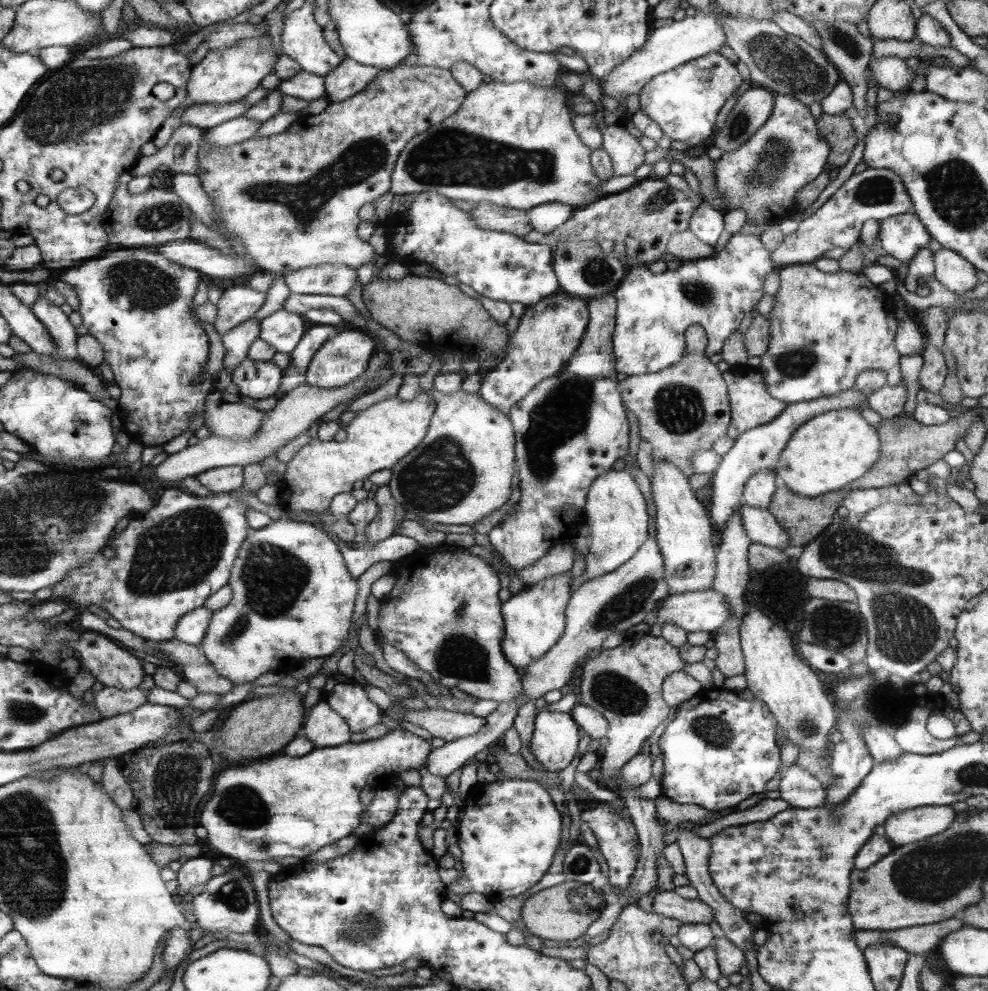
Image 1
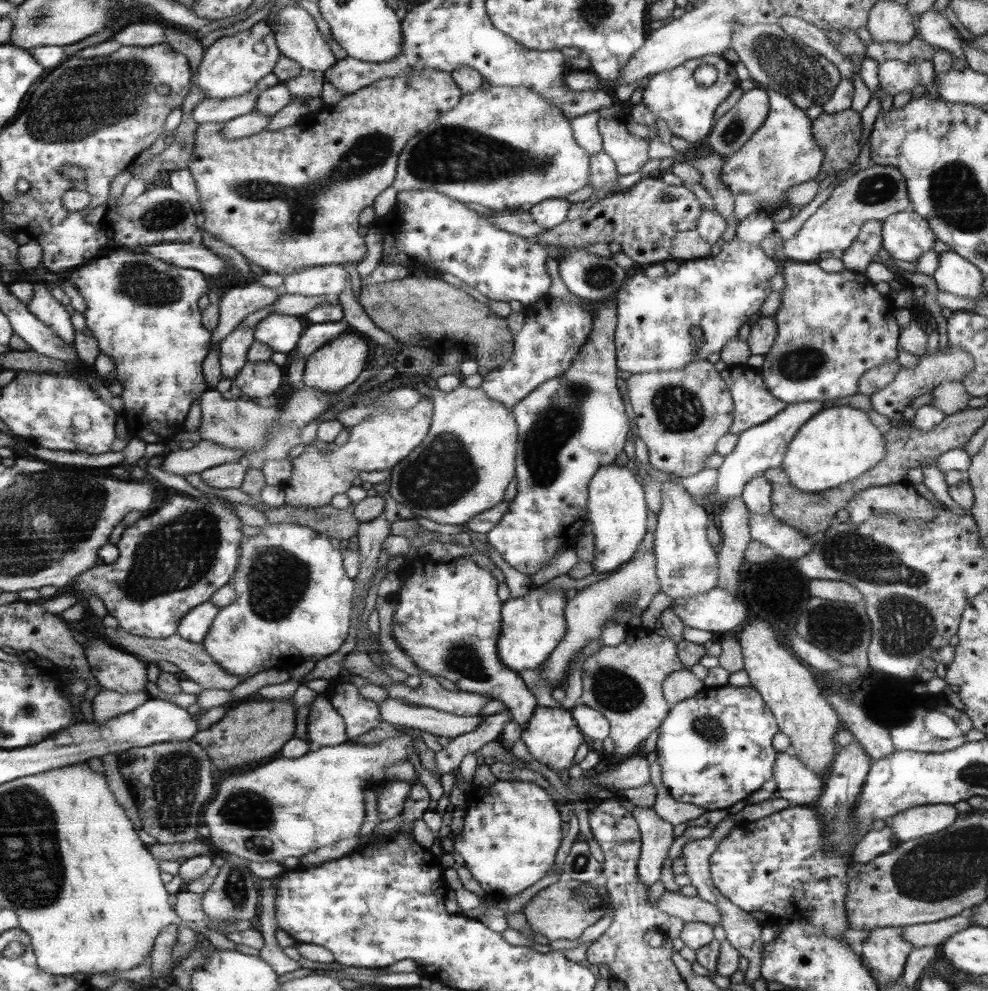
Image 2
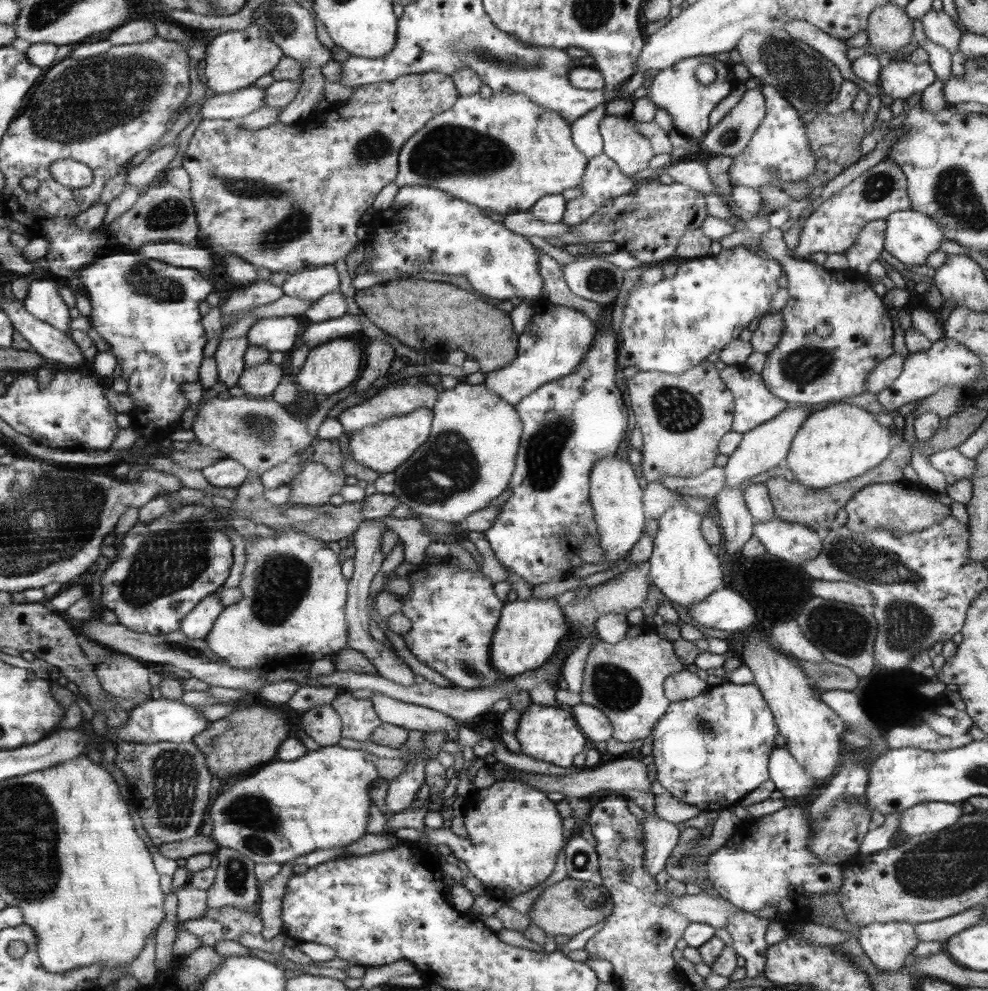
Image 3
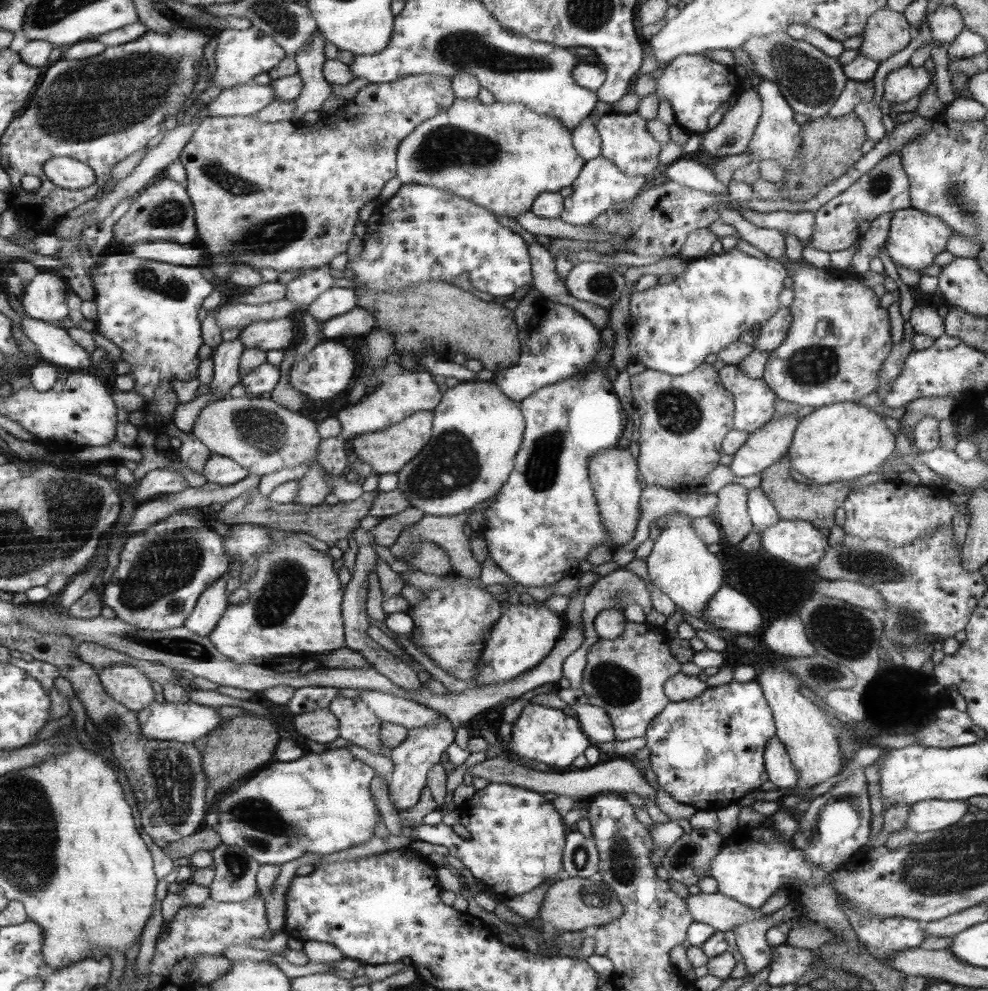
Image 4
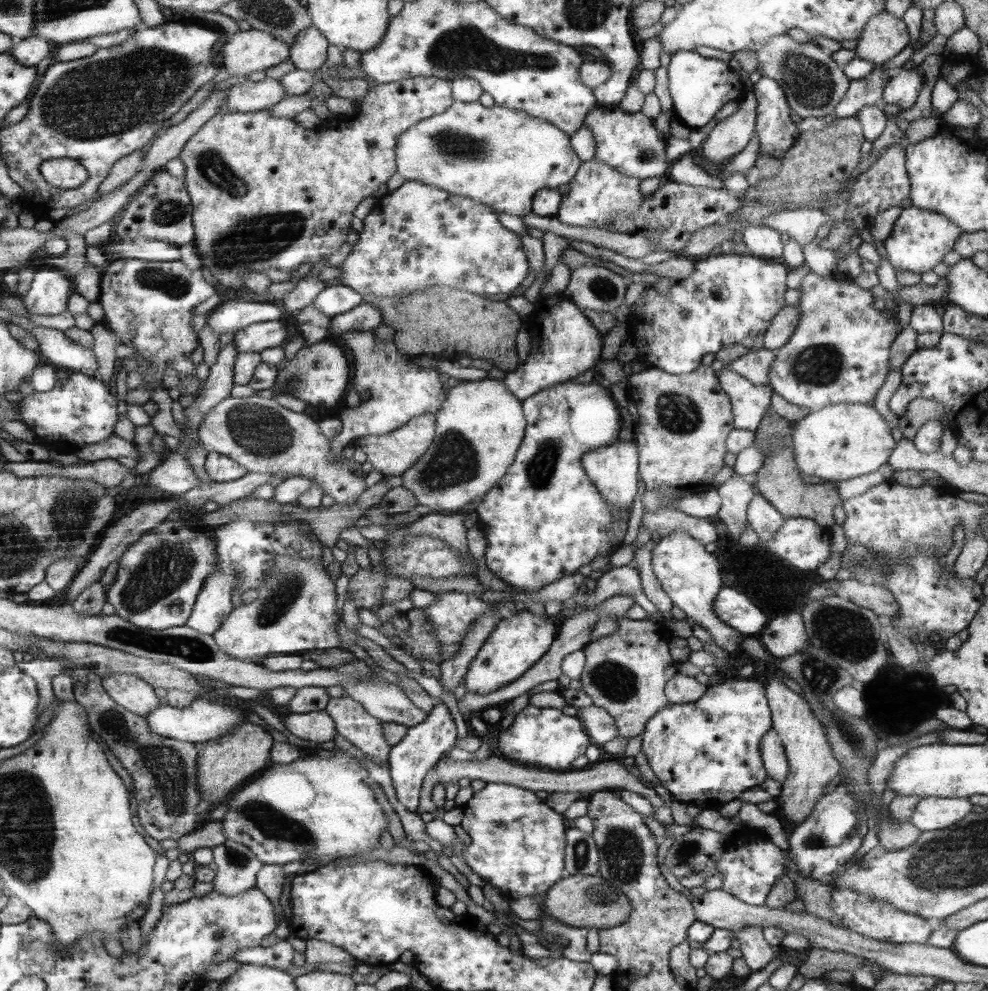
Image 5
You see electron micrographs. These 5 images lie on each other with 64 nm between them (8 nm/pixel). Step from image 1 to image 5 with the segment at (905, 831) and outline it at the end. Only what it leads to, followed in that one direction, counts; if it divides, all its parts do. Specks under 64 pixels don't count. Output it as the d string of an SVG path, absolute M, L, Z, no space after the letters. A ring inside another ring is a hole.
M921 798L908 820L922 832L936 831L966 818L972 812L972 806L969 798Z

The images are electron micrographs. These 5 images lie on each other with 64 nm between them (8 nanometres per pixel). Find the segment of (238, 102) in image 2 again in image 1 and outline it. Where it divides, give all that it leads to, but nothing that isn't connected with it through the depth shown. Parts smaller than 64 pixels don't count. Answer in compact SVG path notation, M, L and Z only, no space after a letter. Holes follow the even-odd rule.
M244 101L234 104L196 104L192 105L182 114L180 126L182 123L192 123L202 130L210 130L222 123L228 123L228 120L243 117L249 110L249 106Z

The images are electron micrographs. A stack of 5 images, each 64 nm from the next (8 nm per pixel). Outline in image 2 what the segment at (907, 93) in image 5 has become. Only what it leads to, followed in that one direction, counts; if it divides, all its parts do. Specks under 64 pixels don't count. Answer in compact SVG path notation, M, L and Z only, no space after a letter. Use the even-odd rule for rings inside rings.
M885 60L879 61L877 73L880 91L895 97L900 92L912 92L920 84L931 84L937 72L931 60L914 64L902 60Z

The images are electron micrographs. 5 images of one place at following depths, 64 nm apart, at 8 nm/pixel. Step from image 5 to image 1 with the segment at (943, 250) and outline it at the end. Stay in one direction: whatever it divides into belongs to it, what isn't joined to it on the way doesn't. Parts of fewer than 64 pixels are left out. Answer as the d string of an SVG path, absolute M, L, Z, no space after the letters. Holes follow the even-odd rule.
M908 213L880 221L878 240L888 255L909 261L920 250L928 248L931 233L916 213Z

